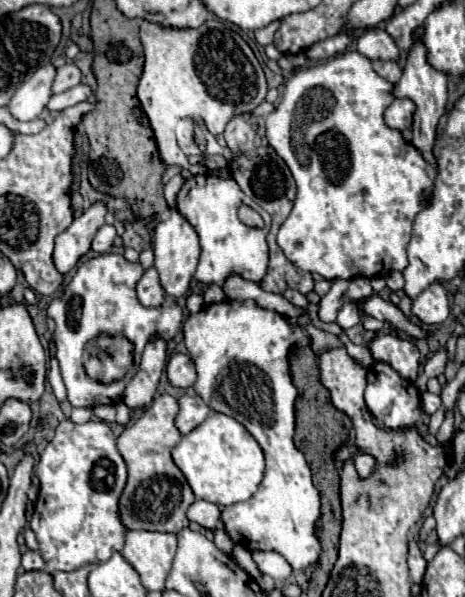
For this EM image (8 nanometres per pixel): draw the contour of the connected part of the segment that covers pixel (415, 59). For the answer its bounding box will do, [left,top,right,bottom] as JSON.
[394,27,446,169]

